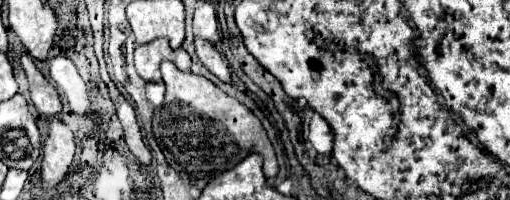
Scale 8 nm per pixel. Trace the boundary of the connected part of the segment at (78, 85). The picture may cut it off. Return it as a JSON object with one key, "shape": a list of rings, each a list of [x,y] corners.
{"shape":[[[53,56],[49,58],[49,76],[55,82],[55,86],[59,88],[59,92],[63,92],[69,100],[69,106],[73,112],[77,114],[85,114],[91,108],[89,96],[87,96],[87,88],[75,68],[75,64],[67,58],[67,56]]]}

